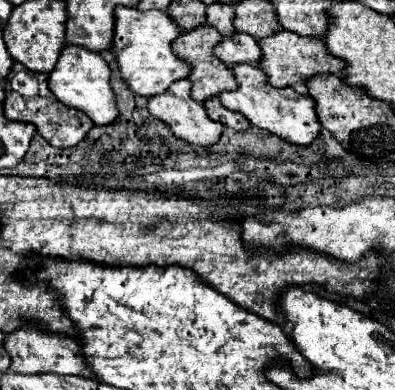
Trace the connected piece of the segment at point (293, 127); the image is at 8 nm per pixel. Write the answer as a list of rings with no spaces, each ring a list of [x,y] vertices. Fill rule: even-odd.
[[[237,64],[231,70],[235,74],[239,88],[235,92],[223,92],[219,96],[225,108],[243,114],[253,126],[263,128],[295,146],[309,146],[319,136],[321,124],[313,110],[313,98],[303,96],[293,88],[273,88],[267,82],[267,76],[263,76],[263,70],[259,66]]]

